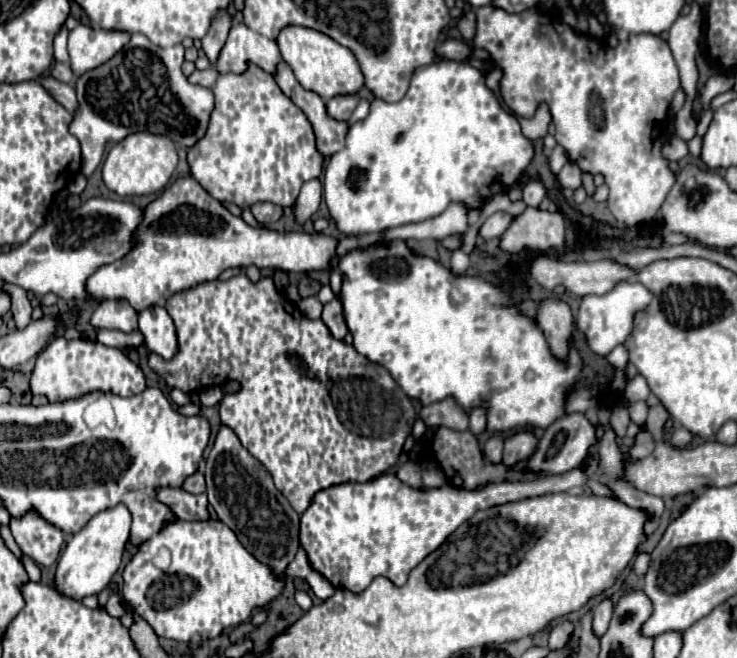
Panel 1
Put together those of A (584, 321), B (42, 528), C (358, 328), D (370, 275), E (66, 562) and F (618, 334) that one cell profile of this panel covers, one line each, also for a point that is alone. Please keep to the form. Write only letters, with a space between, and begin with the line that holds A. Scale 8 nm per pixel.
A F
B
C D
E

